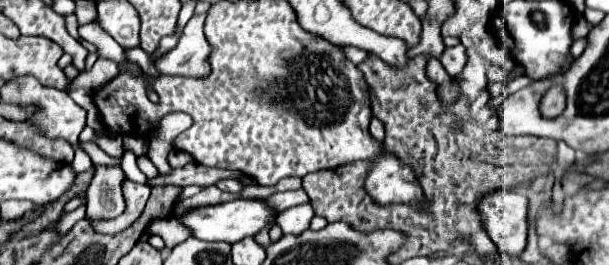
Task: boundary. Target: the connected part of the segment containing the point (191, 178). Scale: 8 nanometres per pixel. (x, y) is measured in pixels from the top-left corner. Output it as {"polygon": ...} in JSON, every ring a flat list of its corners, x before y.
{"polygon":[[189,162,183,168,173,170,169,176,159,176,155,180,149,180,151,186,155,184,175,184,175,186,189,186,189,184,197,184,197,186,211,186,217,184,223,178,247,178,247,174,241,174,237,170,215,170,215,168,205,168,199,166,197,162]]}

